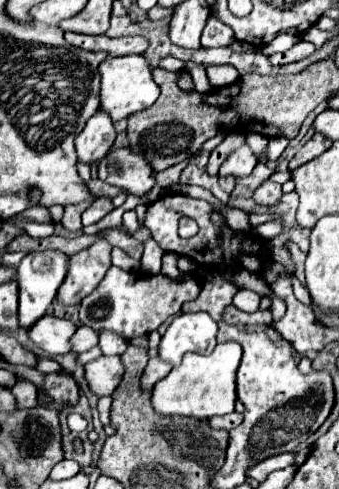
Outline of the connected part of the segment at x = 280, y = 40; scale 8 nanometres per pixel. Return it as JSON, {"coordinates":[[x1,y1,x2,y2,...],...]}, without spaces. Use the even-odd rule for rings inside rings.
{"coordinates":[[281,33,277,39,273,39,269,45,265,45,265,47,261,49,261,53,269,57,269,55,273,55,273,53,287,51,287,49,289,49,289,47,293,47,297,41,299,41,299,37,297,37,297,35,291,35,291,33]]}

